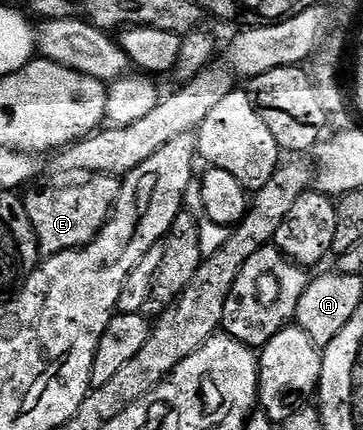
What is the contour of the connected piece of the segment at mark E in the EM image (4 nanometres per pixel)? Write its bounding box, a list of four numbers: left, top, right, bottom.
[25,174,121,256]

